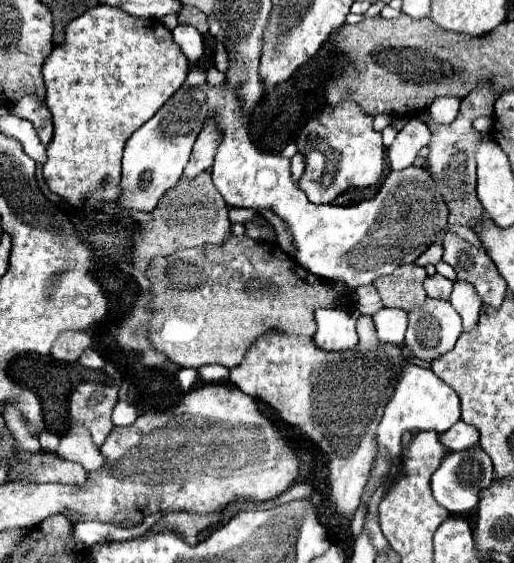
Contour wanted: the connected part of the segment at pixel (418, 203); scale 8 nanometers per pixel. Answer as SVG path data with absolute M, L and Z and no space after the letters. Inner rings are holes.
M227 81L225 83L221 83L221 85L217 85L217 87L211 87L211 85L203 85L201 87L203 91L205 91L205 103L207 103L207 107L209 107L209 115L207 115L207 119L213 119L215 121L215 125L217 125L217 129L221 131L221 143L219 143L219 147L217 147L217 155L215 155L215 173L213 173L213 169L211 169L211 175L213 175L213 183L215 183L215 187L219 189L219 193L223 195L223 199L229 203L229 207L247 207L247 209L269 209L269 211L273 211L285 225L287 225L287 229L289 229L289 233L291 233L291 237L293 237L293 257L295 257L295 261L301 265L301 267L305 267L307 271L311 271L313 275L317 275L317 277L333 277L333 281L343 281L343 283L347 283L347 287L351 287L351 289L357 289L357 287L363 287L363 285L369 285L369 283L373 283L377 277L381 277L381 275L389 275L389 273L393 273L395 271L395 267L399 267L399 265L409 265L409 263L413 263L429 245L433 245L435 241L437 241L437 237L439 237L439 233L445 229L445 223L447 223L447 207L445 207L445 201L441 199L441 193L437 191L437 187L433 187L433 179L431 179L431 175L425 171L425 169L421 169L421 167L407 167L407 169L403 169L403 171L391 171L389 173L389 177L385 179L385 183L383 183L383 187L381 187L381 191L373 197L373 199L367 199L367 201L361 201L359 205L349 205L349 207L337 207L337 205L315 205L315 203L311 203L309 199L307 199L307 195L301 191L301 187L299 187L299 183L293 179L293 175L291 175L291 161L287 159L287 157L283 157L283 155L275 155L275 153L265 153L265 151L261 151L261 149L257 149L255 145L253 145L253 141L251 141L251 133L249 133L249 111L245 111L243 109L243 103L241 103L241 99L239 99L239 95L235 93L235 89L231 87L231 85L227 85Z

